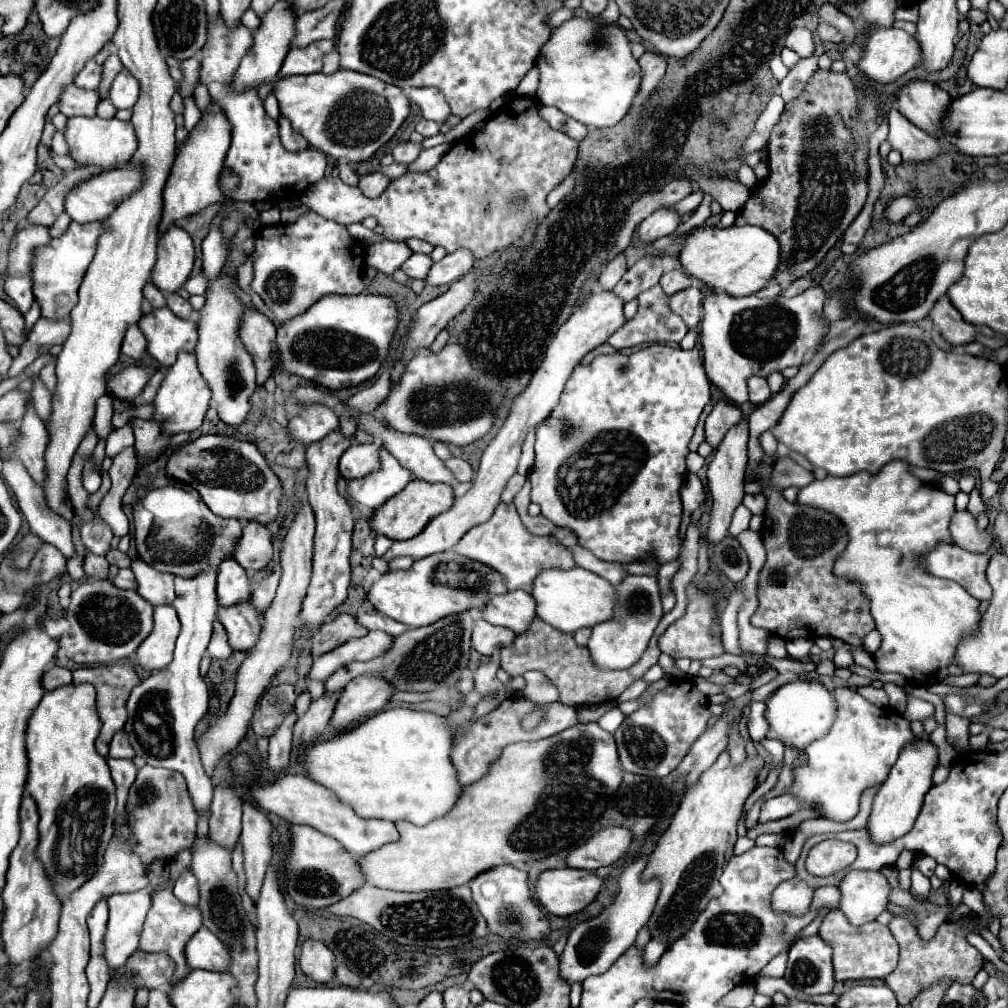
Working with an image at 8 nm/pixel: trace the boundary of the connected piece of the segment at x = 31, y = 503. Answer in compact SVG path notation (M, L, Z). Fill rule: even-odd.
M7 460L3 462L3 478L5 482L11 486L13 494L15 494L15 500L19 498L19 510L21 514L27 518L29 522L29 528L31 532L35 532L35 536L39 536L43 542L49 542L53 544L55 548L59 548L59 552L65 556L65 558L73 558L75 556L75 546L71 542L71 522L65 520L63 516L55 514L49 506L47 506L47 498L45 498L45 492L43 488L39 488L31 476L27 476L27 470L23 470L23 466L19 464L19 460Z

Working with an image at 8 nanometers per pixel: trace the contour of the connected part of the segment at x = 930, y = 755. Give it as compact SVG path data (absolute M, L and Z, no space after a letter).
M923 734L921 738L915 738L915 742L909 742L901 750L895 766L891 768L887 780L881 784L873 800L873 812L871 812L867 828L875 842L891 842L895 838L905 836L913 828L923 808L923 798L933 786L931 776L935 766L937 766L937 746L931 742L927 734Z

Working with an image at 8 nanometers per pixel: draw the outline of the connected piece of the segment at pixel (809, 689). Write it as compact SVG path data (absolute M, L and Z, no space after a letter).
M793 680L779 690L775 690L767 702L765 702L765 720L769 724L767 738L775 738L783 742L785 746L791 746L797 750L795 764L803 766L807 756L805 748L814 740L824 736L836 719L837 702L835 696L821 684L821 682L805 682L805 680Z

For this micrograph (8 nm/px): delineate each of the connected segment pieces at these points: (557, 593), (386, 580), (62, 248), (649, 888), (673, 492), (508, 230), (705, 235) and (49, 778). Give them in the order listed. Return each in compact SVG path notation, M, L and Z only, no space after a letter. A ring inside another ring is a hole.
M573 566L569 570L547 568L543 570L535 582L531 596L535 598L537 616L561 632L575 632L579 628L591 628L603 620L611 618L611 608L615 604L613 586L601 576L583 570L581 566Z
M445 550L415 560L409 570L385 572L367 590L367 600L377 608L377 612L415 628L433 624L451 612L481 608L489 596L503 592L507 592L507 588L497 572L491 572L485 564L475 564L465 556L455 556L455 552Z
M71 222L63 236L53 238L49 246L37 250L33 260L33 294L41 304L41 314L45 318L65 318L77 304L77 290L89 262L95 256L101 228L103 228L101 222L89 222L89 224Z
M637 856L621 866L619 872L619 894L615 900L601 910L599 916L579 922L567 938L567 946L561 954L561 976L567 982L583 982L591 974L605 972L629 946L633 946L637 932L649 920L657 896L659 880L645 880L643 870L649 864L649 856Z
M653 344L653 346L637 350L631 356L625 356L625 354L599 354L591 364L587 364L587 366L579 364L573 370L571 378L567 380L559 404L547 416L543 426L537 426L535 466L533 466L531 478L529 478L531 480L531 502L539 504L541 514L545 518L549 518L553 524L573 530L579 536L579 544L583 548L587 548L589 552L593 552L599 560L605 560L605 562L635 562L635 560L643 560L647 556L653 556L659 564L677 560L679 550L681 550L681 542L677 538L677 532L679 532L681 512L683 512L681 510L679 488L681 488L681 482L685 480L685 474L687 474L685 458L689 454L689 442L691 442L693 430L697 426L697 418L699 418L701 410L705 408L705 404L709 400L711 400L711 384L705 376L705 370L703 370L703 352L701 352L699 346L695 346L691 350L683 350L683 348ZM593 450L595 450L595 458L575 458L579 454L587 454L587 452L593 452Z
M515 96L491 118L487 118L485 132L475 132L459 140L435 168L427 172L405 172L403 176L395 178L379 198L367 198L363 196L363 192L359 192L359 188L341 182L341 178L325 176L323 180L319 180L319 184L313 184L311 188L307 188L307 192L303 192L301 202L313 208L317 214L339 224L353 224L365 220L367 216L375 216L377 222L385 228L387 240L403 242L409 238L419 238L433 246L443 246L447 252L467 248L475 252L477 260L487 258L493 252L513 244L523 234L529 224L527 222L531 222L533 218L541 220L541 216L549 212L545 196L569 176L577 158L577 142L567 134L553 130L545 120L541 120L537 106L539 102L533 96ZM517 192L523 192L527 202L523 208L519 208L519 214L513 214L511 198Z
M729 226L729 228L699 228L695 232L689 232L681 248L677 250L675 258L681 262L683 272L689 276L699 278L705 286L709 286L715 292L725 292L729 296L741 298L751 296L759 288L763 288L771 278L779 264L779 242L775 236L771 236L767 230L759 226Z
M69 684L47 692L27 720L25 746L29 772L25 792L37 802L41 816L35 856L39 856L37 860L43 864L61 902L97 874L113 838L115 786L107 760L95 752L99 728L95 688L91 684Z

